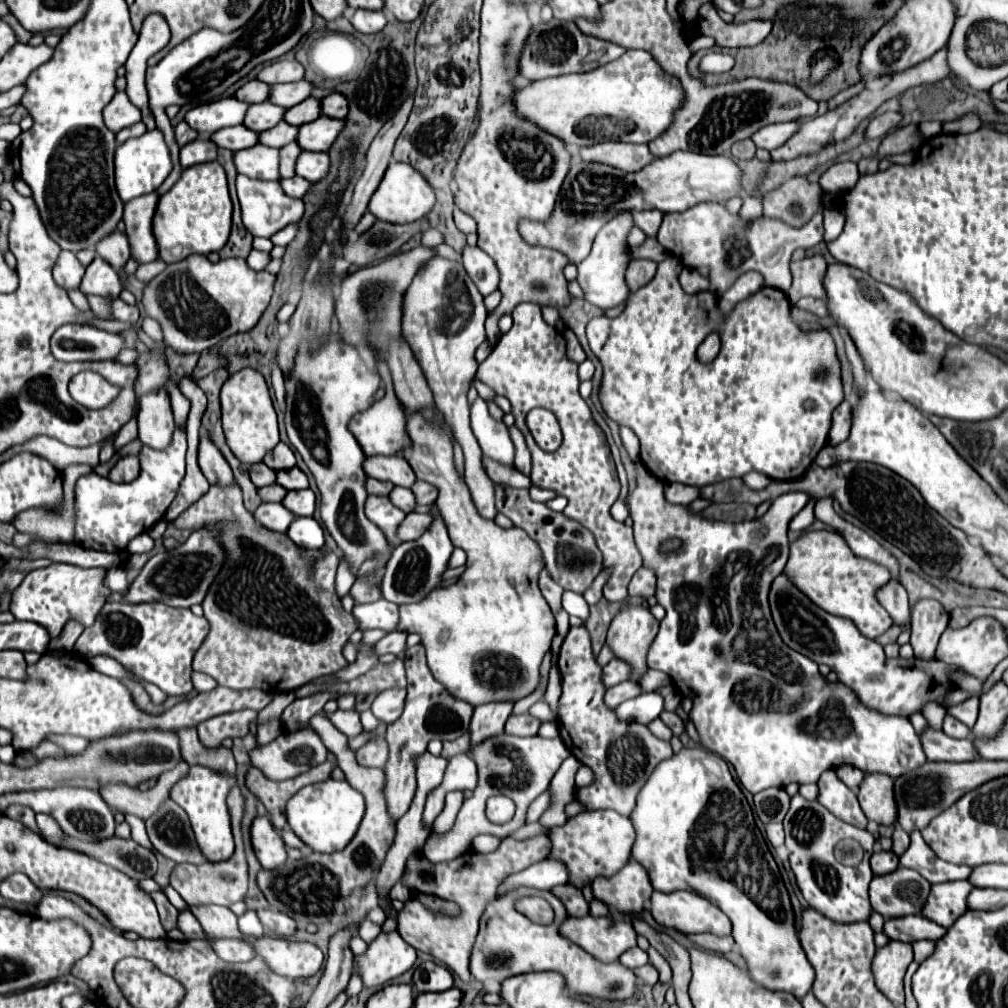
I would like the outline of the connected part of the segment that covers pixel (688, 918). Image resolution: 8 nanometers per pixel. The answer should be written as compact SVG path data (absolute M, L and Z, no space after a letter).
M653 892L651 896L651 914L655 922L663 928L675 928L683 934L699 934L699 932L709 932L715 936L729 936L731 934L731 924L729 918L707 898L693 894L693 892Z

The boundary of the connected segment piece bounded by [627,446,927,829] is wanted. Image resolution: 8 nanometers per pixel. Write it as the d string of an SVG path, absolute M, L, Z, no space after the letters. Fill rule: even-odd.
M627 446L627 450L629 450L631 458L635 458L637 472L639 472L637 488L635 488L635 490L629 494L629 498L627 498L627 500L629 500L629 506L631 506L635 544L637 544L637 550L641 552L641 556L643 556L643 566L655 570L655 576L657 576L655 598L657 598L657 602L659 602L666 611L665 618L660 621L657 636L655 636L655 640L653 640L653 644L651 644L651 648L649 648L649 654L647 654L647 664L649 664L649 668L655 668L655 670L661 670L661 672L669 674L669 676L673 678L673 682L677 684L677 690L684 697L692 699L693 708L691 708L691 712L689 712L689 718L691 718L691 722L695 724L695 728L697 728L697 732L699 732L699 736L701 736L701 744L703 744L707 750L719 754L719 756L721 756L723 760L727 760L729 764L733 764L739 782L741 782L743 788L747 788L751 794L757 794L757 792L761 792L761 790L765 790L765 788L769 788L769 786L787 786L787 784L791 784L791 782L803 784L803 782L819 780L819 782L817 782L817 786L819 786L819 798L817 798L817 800L819 800L825 808L829 808L829 812L833 812L833 816L837 816L837 818L849 822L851 826L866 829L868 820L865 814L863 814L863 810L860 807L855 792L851 792L851 790L835 776L835 770L829 770L829 768L837 768L837 766L841 766L841 764L851 764L851 766L855 766L855 768L859 768L859 770L863 770L863 772L867 772L867 774L869 774L869 772L881 772L881 774L887 774L887 776L895 778L911 772L913 768L919 768L921 764L925 764L925 762L927 762L927 756L925 756L925 752L923 752L923 748L921 748L921 740L919 740L919 736L915 734L915 730L913 730L909 718L902 716L885 716L885 714L879 714L879 712L875 712L875 710L865 708L865 706L861 704L861 700L859 700L845 684L841 684L841 682L827 682L827 680L819 674L817 664L815 664L813 660L809 660L807 656L803 656L803 654L791 650L787 644L783 644L781 636L779 636L777 630L775 630L773 618L771 618L771 614L767 612L767 606L769 606L769 604L767 604L769 588L771 588L771 582L783 572L783 568L785 568L785 564L787 564L787 558L789 558L787 526L789 526L791 518L809 502L809 496L807 496L805 492L787 492L787 494L781 494L781 496L777 496L777 498L771 502L769 510L767 510L759 520L749 520L749 522L741 522L741 524L711 522L711 520L705 520L705 518L693 514L687 506L669 504L669 502L665 500L665 496L663 496L663 482L657 480L653 474L649 474L649 472L645 470L645 466L641 466L641 462L637 460L637 448L635 448L635 446ZM667 538L681 538L681 540L683 540L683 546L681 546L681 550L675 552L675 554L661 556L661 554L659 554L659 544L661 544L663 540L667 540ZM743 626L745 626L745 646L735 648L735 646L737 646L737 640L739 640L739 636L741 636L741 632L743 632ZM823 708L827 708L827 712L823 712L823 716L821 716L821 722L823 722L821 728L805 728L805 726L801 726L803 722L817 718L817 716L821 714ZM783 740L785 740L787 744L791 744L789 748L797 748L797 760L779 760L779 758L775 760L771 748L777 750L777 746L781 746ZM771 760L773 760L773 768L779 768L779 772L787 772L787 784L785 784L785 776L779 776L777 770L771 768Z

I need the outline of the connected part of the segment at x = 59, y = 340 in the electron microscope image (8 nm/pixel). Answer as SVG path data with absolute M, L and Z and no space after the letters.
M63 324L51 338L51 352L57 360L113 360L123 348L119 334L97 328Z

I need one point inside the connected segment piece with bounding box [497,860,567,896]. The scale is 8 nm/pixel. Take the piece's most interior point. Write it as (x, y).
(544, 875)

